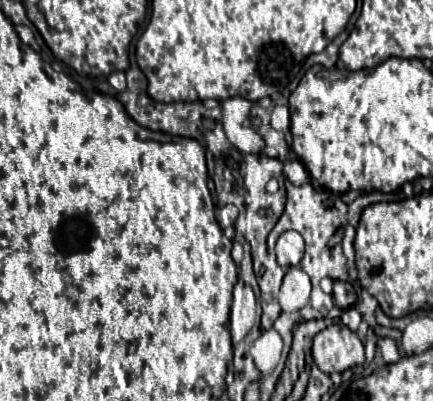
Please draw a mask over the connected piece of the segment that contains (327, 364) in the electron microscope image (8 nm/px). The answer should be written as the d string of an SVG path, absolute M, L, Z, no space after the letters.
M332 324L314 336L312 356L316 366L326 372L344 372L364 364L365 350L360 338L344 324Z

